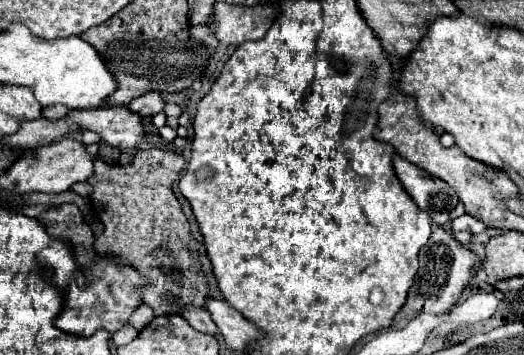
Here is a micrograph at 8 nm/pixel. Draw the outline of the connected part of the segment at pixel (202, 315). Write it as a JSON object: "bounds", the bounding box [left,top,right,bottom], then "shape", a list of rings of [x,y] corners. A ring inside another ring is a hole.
{"bounds":[181,308,219,336],"shape":[[[183,308],[181,310],[181,316],[185,316],[185,320],[195,328],[195,330],[199,330],[199,332],[205,332],[205,334],[211,334],[211,336],[217,336],[219,332],[217,332],[217,326],[213,324],[213,320],[211,320],[211,316],[209,316],[209,312],[207,310],[203,310],[203,308]]]}

